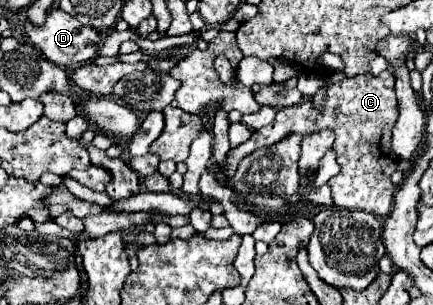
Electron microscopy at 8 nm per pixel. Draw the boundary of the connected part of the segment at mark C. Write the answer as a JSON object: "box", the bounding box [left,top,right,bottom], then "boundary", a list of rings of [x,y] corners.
{"box":[220,70,398,216],"boundary":[[[384,70],[380,76],[372,76],[368,72],[358,74],[352,78],[344,78],[342,82],[330,84],[326,88],[326,98],[322,106],[314,106],[308,100],[306,104],[296,104],[278,110],[272,124],[254,130],[248,142],[230,150],[226,158],[226,168],[220,172],[220,176],[226,178],[234,176],[234,170],[238,168],[238,162],[244,156],[254,152],[256,148],[266,148],[266,144],[272,146],[274,142],[280,142],[290,132],[306,136],[312,130],[330,128],[336,134],[334,150],[338,154],[338,164],[342,168],[340,174],[334,180],[330,180],[334,204],[344,210],[364,210],[376,216],[388,216],[396,192],[396,186],[392,184],[390,176],[396,172],[398,162],[390,146],[390,130],[398,118],[394,80],[396,78],[390,70]]]}

